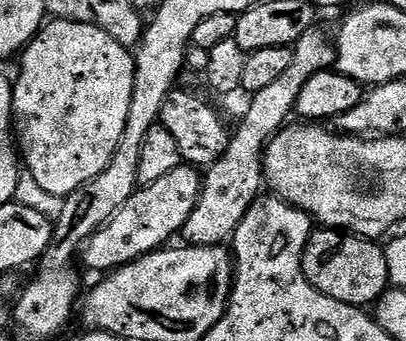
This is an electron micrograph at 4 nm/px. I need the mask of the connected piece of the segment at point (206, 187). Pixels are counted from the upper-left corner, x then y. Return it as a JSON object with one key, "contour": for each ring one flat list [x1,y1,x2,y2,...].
{"contour":[[320,28,303,32,303,36,299,36,299,40,293,43,291,49,293,55,291,56,291,65,287,67,287,72,283,72,283,76,279,76,279,80,275,80,275,84,270,84,267,88,263,88,263,92,254,94,248,99,249,107,246,108,245,115,242,116,241,123,238,124,237,130,235,126,235,129,232,131,227,152,223,152,223,156,219,161,214,162,212,166,204,171,203,181,201,183,201,195,197,201,197,206,191,212,191,216,187,216,187,224,180,233,180,237,184,239,188,245,219,246,228,243,230,239,232,239,234,232,236,232,239,228,239,224,243,220,243,216,247,216,251,204,256,202,259,195,262,193,263,159,265,157,266,146,268,146,269,141,273,139,277,133,285,129,287,123,294,117,299,94,303,92,303,86,307,84,307,80,311,80,311,76,328,70,334,65,334,43,331,41,330,35,328,38]]}

